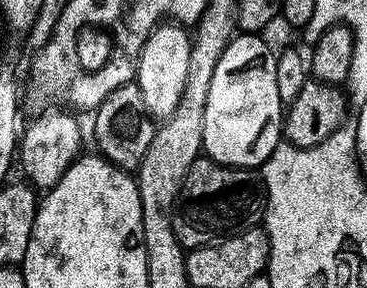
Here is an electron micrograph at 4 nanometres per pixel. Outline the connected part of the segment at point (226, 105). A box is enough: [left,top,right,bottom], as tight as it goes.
[203,33,285,169]

